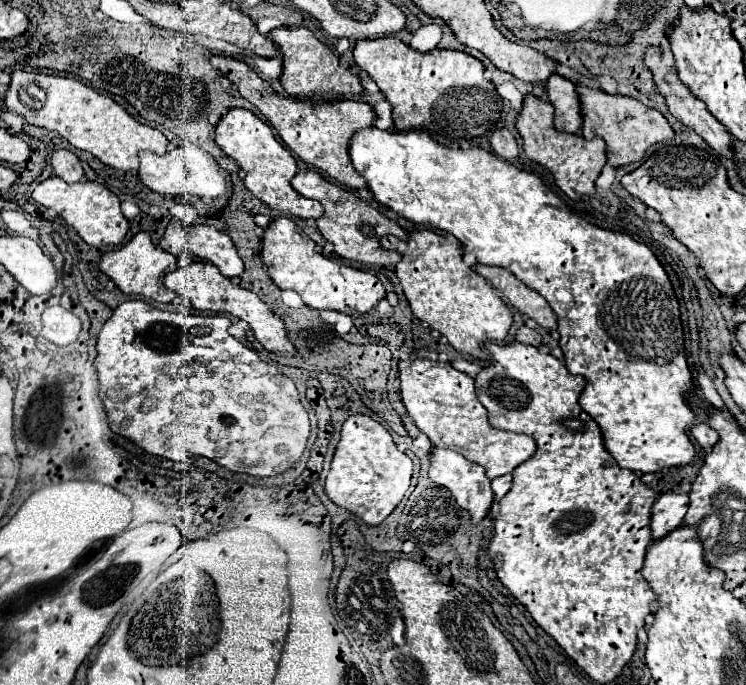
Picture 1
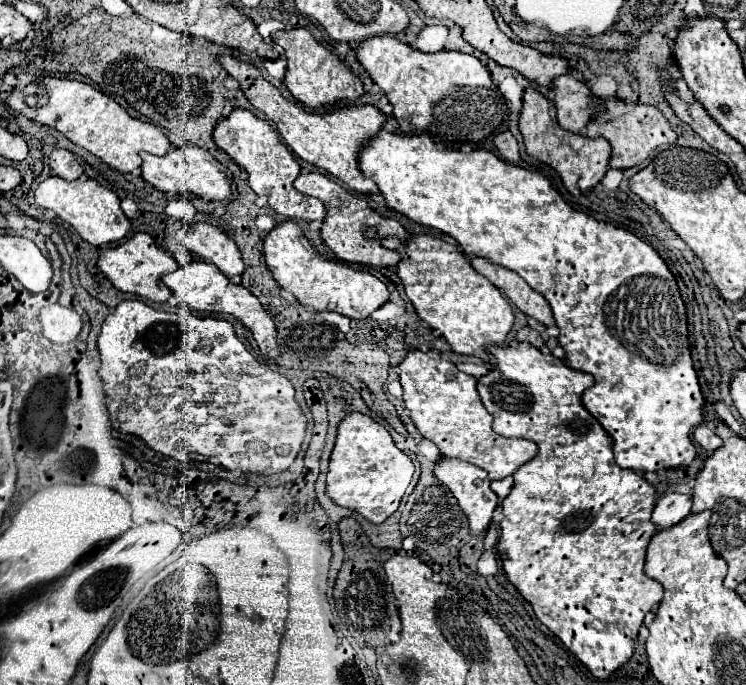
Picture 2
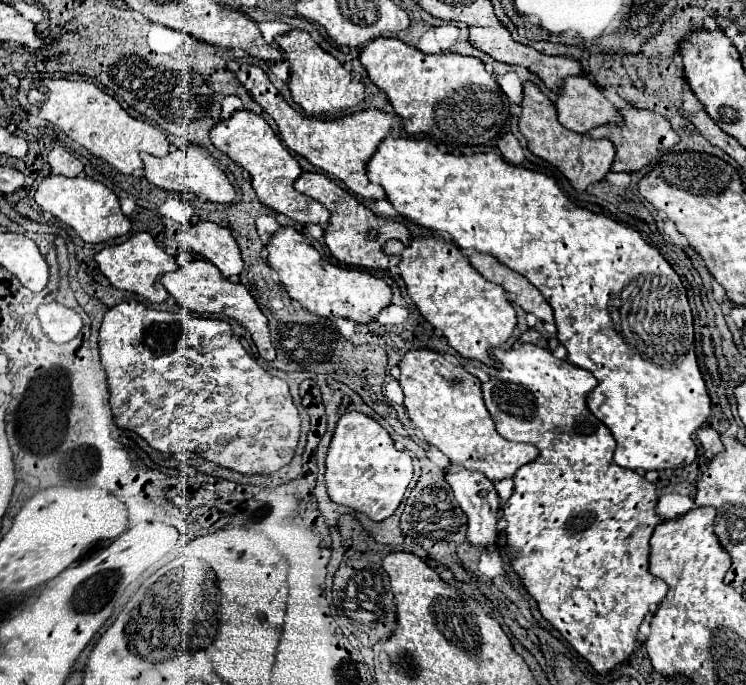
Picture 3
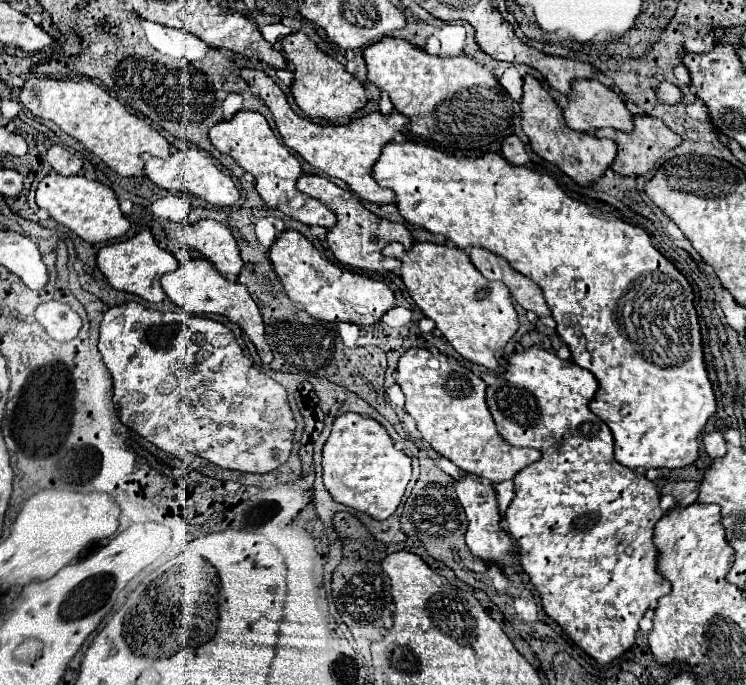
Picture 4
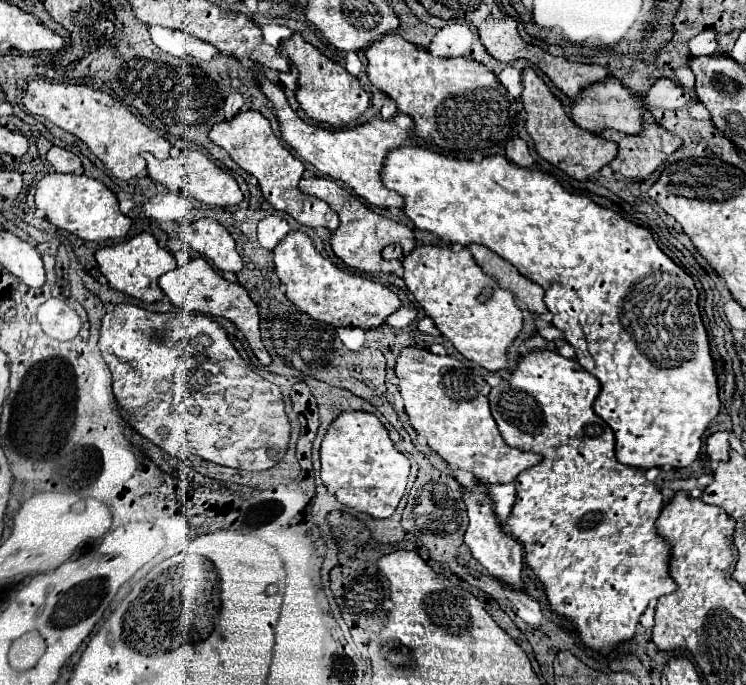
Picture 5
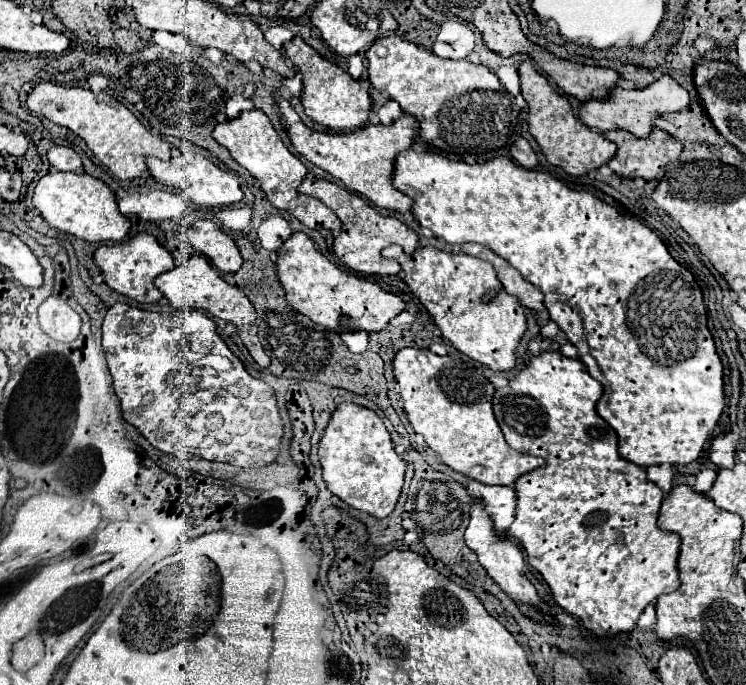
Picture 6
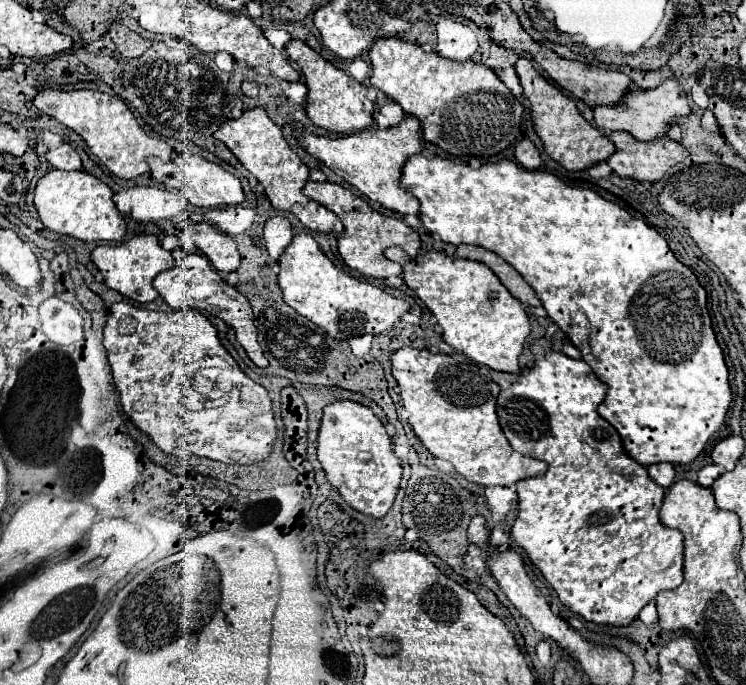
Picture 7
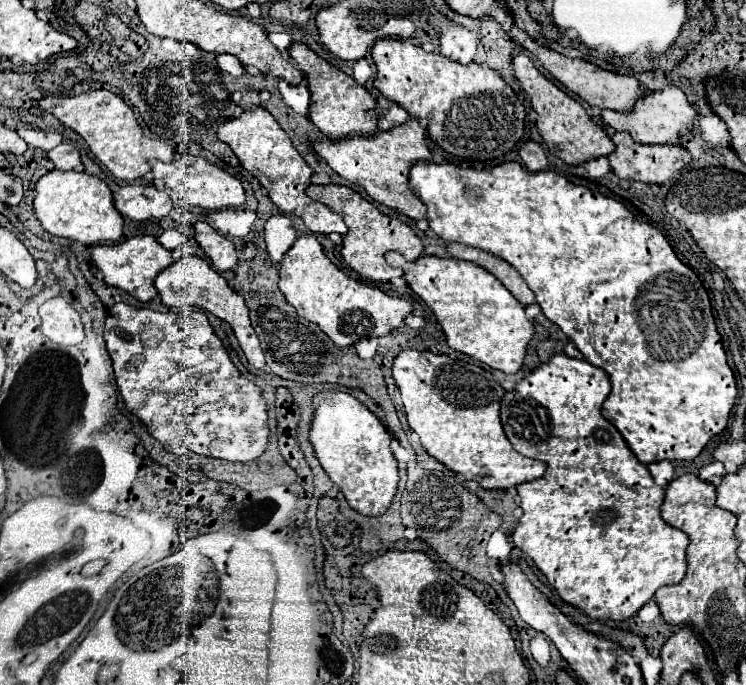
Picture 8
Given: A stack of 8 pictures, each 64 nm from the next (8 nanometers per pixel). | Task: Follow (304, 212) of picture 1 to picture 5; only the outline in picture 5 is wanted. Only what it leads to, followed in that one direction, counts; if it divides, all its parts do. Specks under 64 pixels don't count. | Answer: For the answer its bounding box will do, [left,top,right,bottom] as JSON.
[208,110,340,232]

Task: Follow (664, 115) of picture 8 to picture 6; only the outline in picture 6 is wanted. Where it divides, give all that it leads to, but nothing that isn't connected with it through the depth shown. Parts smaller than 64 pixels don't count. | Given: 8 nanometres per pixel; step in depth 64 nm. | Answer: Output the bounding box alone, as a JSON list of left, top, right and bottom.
[580,76,690,138]

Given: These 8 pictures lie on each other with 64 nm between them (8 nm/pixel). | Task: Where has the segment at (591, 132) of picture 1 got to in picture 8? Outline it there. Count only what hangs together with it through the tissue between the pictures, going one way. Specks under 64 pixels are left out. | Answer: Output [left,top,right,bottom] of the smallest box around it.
[608,132,692,184]

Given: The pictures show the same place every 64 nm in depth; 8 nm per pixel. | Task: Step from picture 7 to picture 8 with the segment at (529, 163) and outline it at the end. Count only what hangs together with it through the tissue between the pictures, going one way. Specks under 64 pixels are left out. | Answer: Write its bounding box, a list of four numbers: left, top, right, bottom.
[520,142,550,172]

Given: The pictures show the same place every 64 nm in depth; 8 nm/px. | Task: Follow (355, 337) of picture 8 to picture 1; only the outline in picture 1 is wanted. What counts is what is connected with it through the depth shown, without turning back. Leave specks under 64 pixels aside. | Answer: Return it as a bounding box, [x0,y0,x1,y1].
[262,216,386,316]

